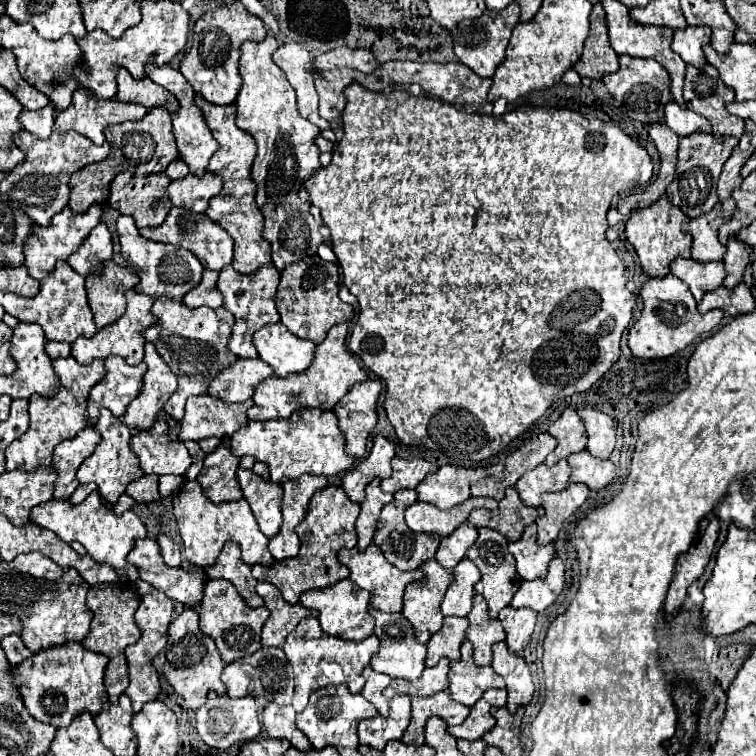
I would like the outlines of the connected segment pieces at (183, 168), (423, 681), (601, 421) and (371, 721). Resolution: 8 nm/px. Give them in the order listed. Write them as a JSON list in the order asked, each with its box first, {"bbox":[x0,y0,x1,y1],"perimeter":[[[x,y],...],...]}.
[{"bbox":[166,158,188,180],"perimeter":[[[176,158],[176,160],[172,160],[170,164],[168,164],[168,168],[166,168],[166,176],[170,178],[170,180],[176,180],[176,178],[184,178],[188,174],[188,166],[180,160],[180,158]]]},{"bbox":[408,658,450,696],"perimeter":[[[442,658],[434,668],[426,668],[424,674],[416,682],[412,682],[412,690],[408,694],[410,696],[432,696],[440,690],[446,690],[448,670],[450,670],[450,660]]]},{"bbox":[577,407,616,458],"perimeter":[[[591,407],[580,408],[577,413],[584,420],[588,432],[586,450],[596,458],[608,458],[616,444],[614,420]]]},{"bbox":[358,696,410,750],"perimeter":[[[396,696],[390,702],[390,714],[386,718],[378,714],[358,724],[360,744],[368,744],[376,750],[384,750],[386,742],[402,738],[408,722],[410,722],[410,698]]]}]

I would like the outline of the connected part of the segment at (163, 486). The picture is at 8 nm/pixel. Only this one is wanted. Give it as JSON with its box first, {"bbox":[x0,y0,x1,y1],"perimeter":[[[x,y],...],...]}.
{"bbox":[159,475,185,496],"perimeter":[[[162,475],[159,476],[159,492],[162,496],[170,496],[170,494],[175,494],[182,484],[184,484],[185,479],[183,476],[176,475]]]}

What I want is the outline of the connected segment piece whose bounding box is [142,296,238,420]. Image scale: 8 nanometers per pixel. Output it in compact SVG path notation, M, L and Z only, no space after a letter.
M160 296L154 300L152 314L156 316L156 322L142 332L146 342L152 342L158 350L158 354L166 360L166 364L174 370L178 376L178 390L170 396L164 410L180 420L184 416L184 402L190 396L200 396L208 390L210 382L224 370L224 366L230 366L238 358L228 350L230 330L232 330L232 314L226 308L188 308L184 302L178 302L174 298Z

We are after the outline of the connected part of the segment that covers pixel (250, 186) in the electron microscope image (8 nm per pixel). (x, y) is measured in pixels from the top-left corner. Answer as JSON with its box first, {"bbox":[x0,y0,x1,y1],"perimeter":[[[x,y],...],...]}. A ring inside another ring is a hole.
{"bbox":[196,94,270,274],"perimeter":[[[196,94],[196,106],[200,106],[204,120],[218,140],[220,148],[214,152],[214,156],[208,162],[208,172],[214,172],[222,178],[224,186],[218,196],[210,200],[210,206],[206,210],[208,218],[220,224],[232,238],[234,238],[234,262],[232,266],[240,270],[242,274],[252,274],[260,264],[270,262],[270,242],[262,238],[262,212],[258,210],[254,196],[256,196],[256,184],[252,180],[252,162],[256,156],[256,140],[246,130],[240,130],[236,126],[236,104],[228,106],[216,106],[208,104],[202,94]]]}

